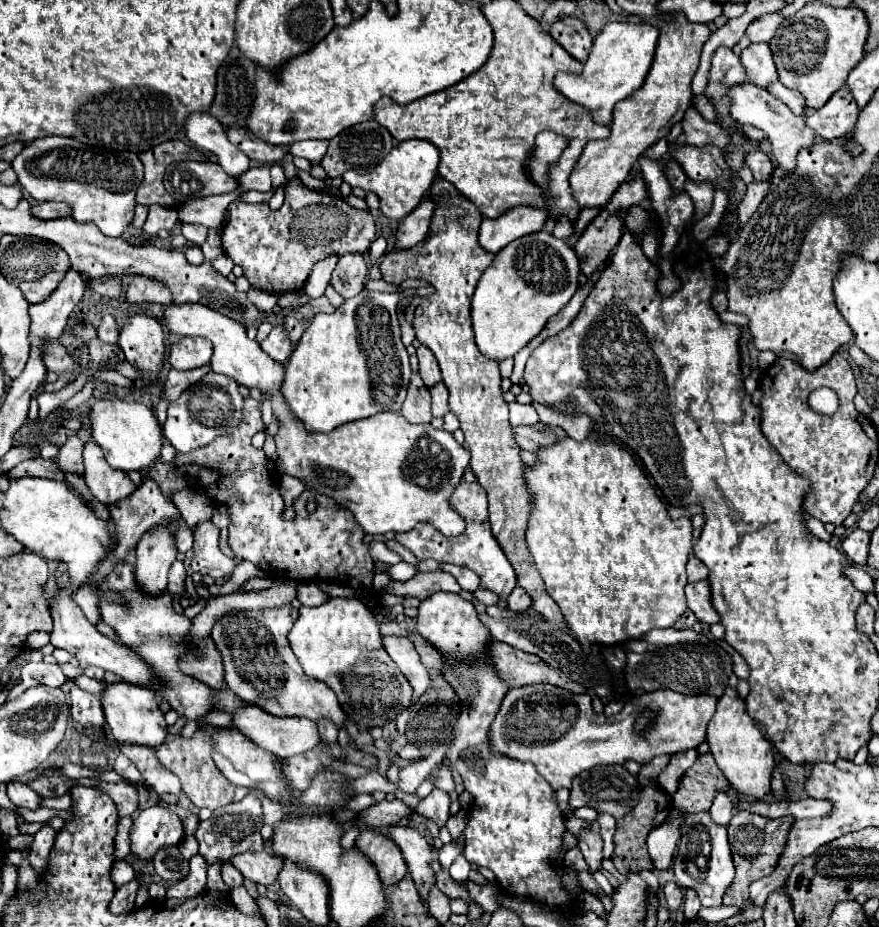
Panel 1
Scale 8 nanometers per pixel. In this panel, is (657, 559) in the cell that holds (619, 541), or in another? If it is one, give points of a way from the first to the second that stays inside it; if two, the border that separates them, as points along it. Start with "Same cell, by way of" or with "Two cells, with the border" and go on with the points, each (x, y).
Same cell, by way of (645, 536)

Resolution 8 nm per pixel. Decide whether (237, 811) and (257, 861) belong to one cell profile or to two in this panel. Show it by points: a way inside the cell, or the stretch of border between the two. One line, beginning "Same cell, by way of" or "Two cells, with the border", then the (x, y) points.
Two cells, with the border (229, 862), (232, 859), (232, 856), (240, 855), (242, 852), (262, 851), (264, 848), (266, 848)

